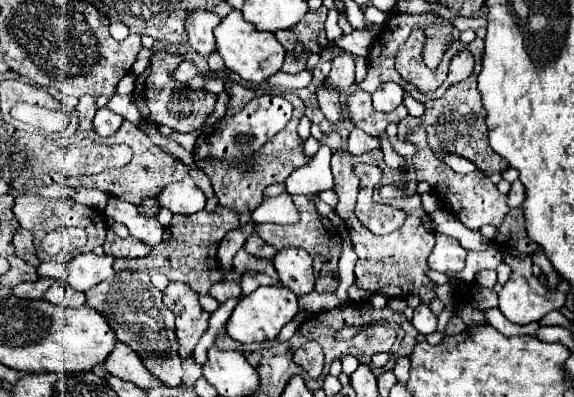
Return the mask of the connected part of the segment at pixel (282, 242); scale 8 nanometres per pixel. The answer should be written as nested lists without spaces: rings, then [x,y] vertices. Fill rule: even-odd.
[[[310,195],[308,197],[294,197],[294,205],[298,207],[298,213],[300,213],[300,221],[294,223],[294,225],[276,225],[276,223],[264,223],[264,225],[258,225],[256,231],[258,235],[274,245],[276,249],[284,249],[288,245],[296,245],[296,247],[304,247],[310,257],[314,259],[314,275],[316,275],[316,291],[318,293],[324,293],[324,291],[330,291],[334,293],[336,287],[338,287],[338,275],[336,275],[336,265],[338,265],[338,257],[340,257],[340,235],[336,231],[336,227],[326,219],[322,217],[316,207],[312,205],[310,201]]]

